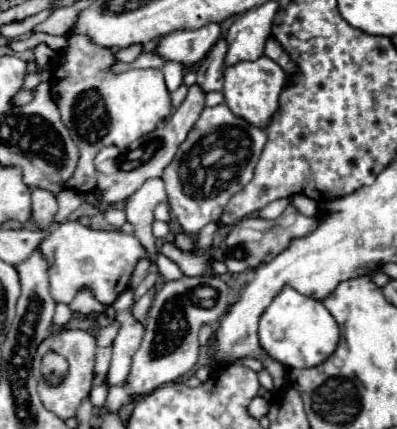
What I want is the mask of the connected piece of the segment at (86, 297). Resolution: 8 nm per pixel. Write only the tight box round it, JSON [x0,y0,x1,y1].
[69,291,103,313]

